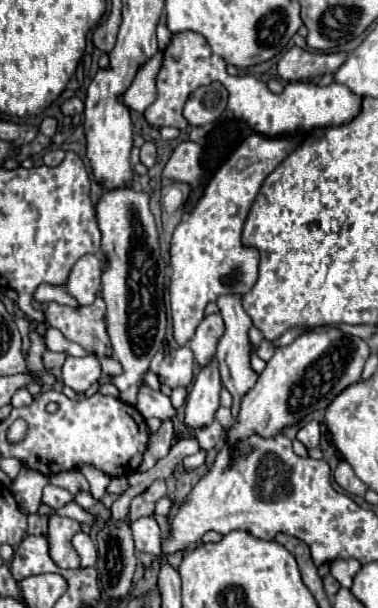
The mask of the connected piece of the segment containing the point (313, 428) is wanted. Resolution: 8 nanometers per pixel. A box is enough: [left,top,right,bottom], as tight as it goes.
[297,422,321,448]

